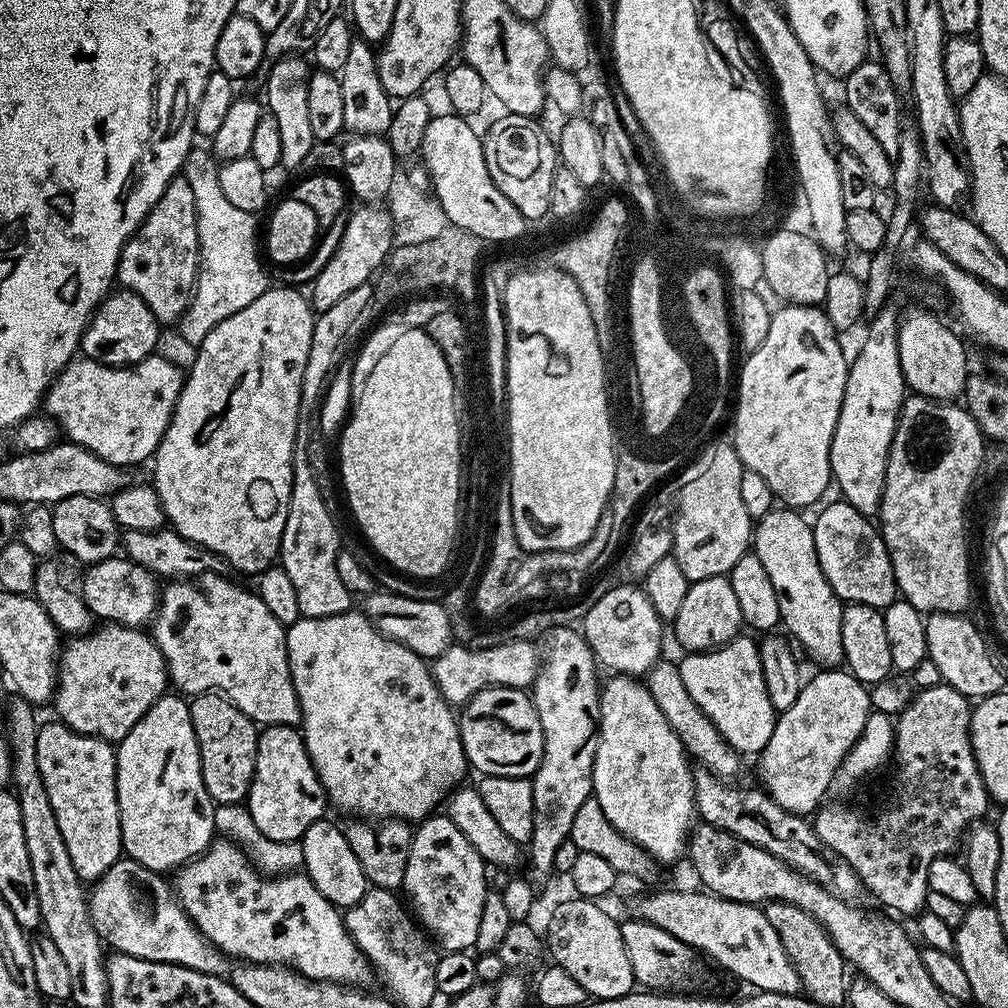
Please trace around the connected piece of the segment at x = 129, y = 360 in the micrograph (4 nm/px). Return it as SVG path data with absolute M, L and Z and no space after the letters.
M116 290L105 296L99 308L92 313L88 327L80 337L79 351L87 359L97 360L99 364L135 366L157 351L156 339L160 332L161 325L156 323L154 314L150 314L150 306L146 306L146 302L138 298L138 294Z

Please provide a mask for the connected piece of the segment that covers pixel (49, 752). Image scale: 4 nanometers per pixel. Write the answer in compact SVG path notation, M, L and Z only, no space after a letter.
M44 722L37 730L37 760L54 818L58 818L58 830L62 830L62 842L66 842L66 851L70 854L70 862L74 862L74 870L81 881L96 882L122 856L120 811L116 797L116 748L101 736L78 734L70 726L59 722Z

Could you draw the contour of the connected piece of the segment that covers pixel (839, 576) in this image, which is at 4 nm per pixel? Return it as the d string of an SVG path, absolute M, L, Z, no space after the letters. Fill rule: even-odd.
M843 502L827 504L819 509L820 517L812 524L814 546L822 574L826 574L834 594L841 601L874 606L881 610L887 608L897 599L898 589L892 559L888 556L888 548L879 527L869 517L854 510L854 506Z

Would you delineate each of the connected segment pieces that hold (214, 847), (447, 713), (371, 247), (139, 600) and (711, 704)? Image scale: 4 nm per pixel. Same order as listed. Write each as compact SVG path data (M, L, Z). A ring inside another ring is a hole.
M216 838L208 846L208 851L201 852L195 860L188 861L183 868L175 873L176 882L174 880L175 896L179 900L181 906L185 910L185 914L196 924L206 939L212 943L214 947L218 947L226 955L238 960L246 960L249 964L276 964L285 965L291 969L300 972L310 980L328 980L331 983L364 986L367 980L374 976L374 969L365 958L359 946L354 942L354 938L348 933L348 927L344 924L344 918L341 909L329 902L318 890L318 886L314 886L314 882L307 874L265 874L250 859L249 853L241 848L239 844L227 839Z
M349 610L326 618L301 618L296 623L287 625L286 646L290 674L300 703L304 745L310 754L312 765L316 767L316 773L324 787L324 795L330 801L331 807L333 804L334 807L349 812L349 817L367 818L370 821L395 818L407 822L423 822L439 809L436 807L440 803L441 807L449 799L453 790L461 787L463 780L460 779L470 772L470 765L462 746L458 716L453 705L449 704L438 690L436 680L432 677L432 669L426 663L425 657L414 654L406 646L391 640L389 636L383 636L360 610Z
M360 206L360 209L353 211L348 217L348 225L342 234L342 242L338 250L322 266L322 274L313 280L310 285L310 303L317 313L330 310L334 302L346 298L350 290L358 290L358 286L369 283L379 273L384 259L394 247L392 240L392 228L394 221L391 211L384 206Z
M115 555L109 560L91 565L84 572L84 597L93 617L100 619L101 616L101 621L104 622L140 628L155 617L158 607L158 580L150 570L138 566L130 559Z
M741 634L721 648L714 648L711 652L693 652L679 661L682 680L689 690L691 698L697 706L709 716L710 722L717 727L722 738L733 748L736 753L745 752L763 753L765 746L770 742L770 736L774 734L777 711L773 708L768 697L768 687L762 674L762 662L757 641L751 640L747 634Z

